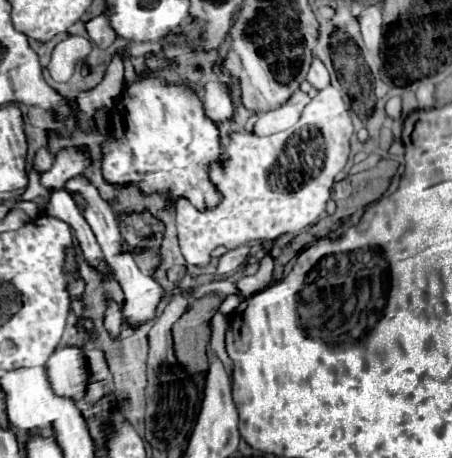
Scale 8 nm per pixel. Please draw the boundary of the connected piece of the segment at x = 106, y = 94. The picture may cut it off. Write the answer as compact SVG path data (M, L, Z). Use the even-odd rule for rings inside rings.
M112 55L112 63L102 79L102 83L98 87L94 87L92 91L80 93L78 95L78 105L80 105L80 117L78 117L78 125L82 127L82 131L92 129L92 115L96 109L102 107L112 107L116 97L120 97L124 89L124 63L122 63L122 55Z

